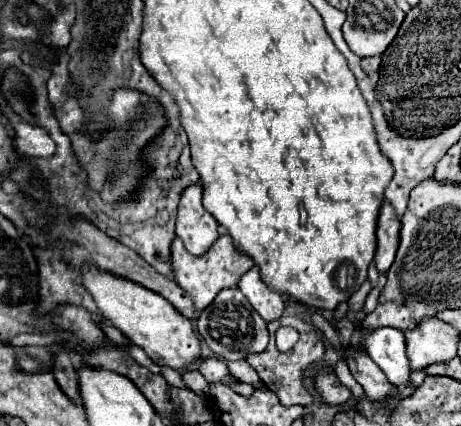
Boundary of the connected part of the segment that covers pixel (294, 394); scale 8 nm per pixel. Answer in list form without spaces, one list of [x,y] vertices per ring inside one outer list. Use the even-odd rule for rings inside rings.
[[[282,317],[278,321],[268,323],[268,331],[270,331],[270,345],[268,345],[268,349],[264,353],[250,355],[246,361],[250,363],[252,369],[256,369],[256,373],[260,375],[260,379],[264,383],[264,387],[272,389],[272,393],[276,393],[284,405],[302,405],[302,407],[306,407],[306,405],[314,403],[316,397],[312,395],[312,391],[304,389],[304,371],[308,367],[314,367],[322,359],[322,355],[324,355],[324,345],[322,345],[320,335],[316,333],[314,325],[302,321],[300,317]],[[282,325],[290,325],[290,327],[294,327],[300,333],[298,343],[290,351],[286,351],[286,353],[280,353],[276,349],[276,345],[274,345],[274,333]]]

